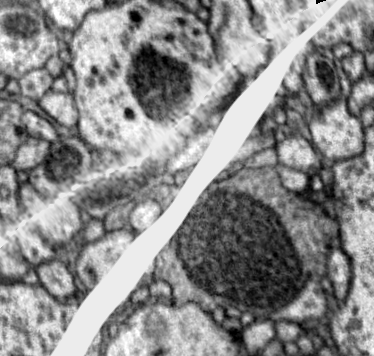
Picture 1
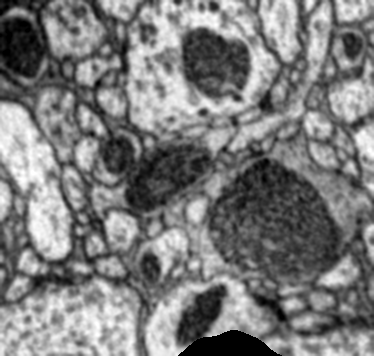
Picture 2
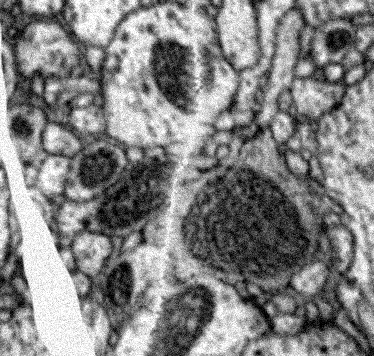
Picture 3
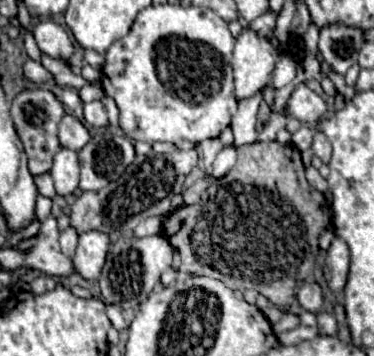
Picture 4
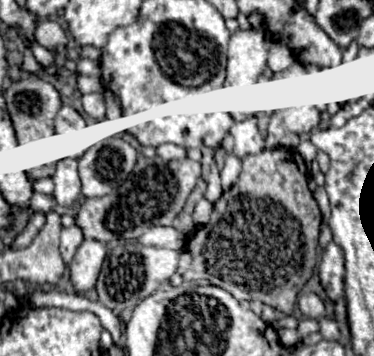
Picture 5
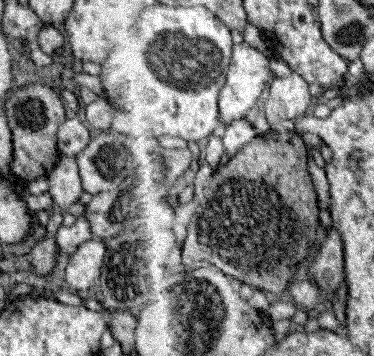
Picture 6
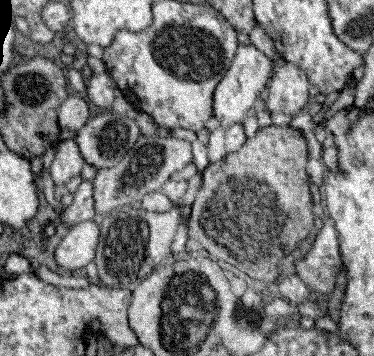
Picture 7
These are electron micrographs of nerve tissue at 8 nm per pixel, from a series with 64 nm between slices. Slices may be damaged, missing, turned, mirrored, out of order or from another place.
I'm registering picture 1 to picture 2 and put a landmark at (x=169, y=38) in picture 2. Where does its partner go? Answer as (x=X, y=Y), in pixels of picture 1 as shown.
(x=112, y=47)

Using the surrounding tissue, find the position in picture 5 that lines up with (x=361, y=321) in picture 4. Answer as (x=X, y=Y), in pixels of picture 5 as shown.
(x=363, y=326)

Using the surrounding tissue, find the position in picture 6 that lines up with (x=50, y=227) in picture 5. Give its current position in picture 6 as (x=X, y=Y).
(x=49, y=231)

